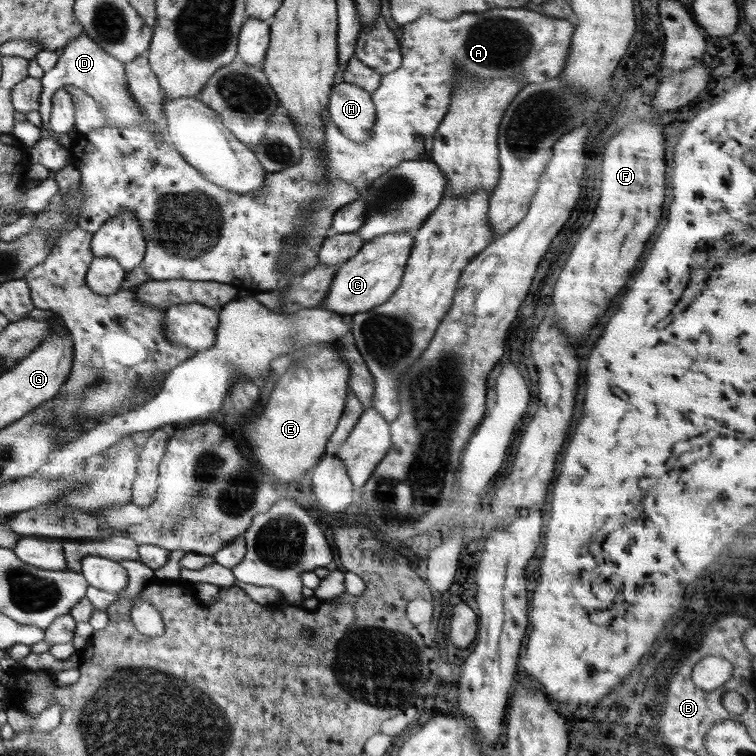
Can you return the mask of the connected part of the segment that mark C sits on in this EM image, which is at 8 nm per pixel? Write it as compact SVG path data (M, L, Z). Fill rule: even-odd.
M420 226L408 231L386 233L366 241L355 256L340 266L323 299L322 307L339 315L369 311L392 296L400 286L406 264Z

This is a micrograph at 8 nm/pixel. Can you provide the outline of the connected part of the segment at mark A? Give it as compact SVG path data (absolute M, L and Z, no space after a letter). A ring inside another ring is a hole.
M524 7L465 12L452 20L440 20L429 12L423 14L403 27L403 37L399 41L403 60L394 72L382 74L380 86L371 94L376 111L372 138L362 143L348 141L336 124L326 118L322 120L322 147L314 149L306 139L300 137L303 146L300 162L280 172L266 173L264 188L252 194L228 191L206 180L200 171L182 159L165 136L159 135L156 140L152 140L150 125L120 129L109 124L104 128L78 134L67 149L72 166L80 172L79 187L84 196L77 224L94 234L118 212L130 211L140 221L147 240L140 268L144 268L152 279L186 278L192 281L223 282L230 285L235 293L245 290L250 295L285 289L319 264L319 250L327 238L334 213L340 207L359 199L359 195L389 169L402 162L431 155L434 133L449 112L451 90L461 78L461 73L467 72L477 80L525 78L524 86L559 76L566 64L574 29L572 20L551 17ZM296 229L301 234L301 240L304 240L293 248L287 248L287 240ZM284 251L292 251L294 259L284 257Z

